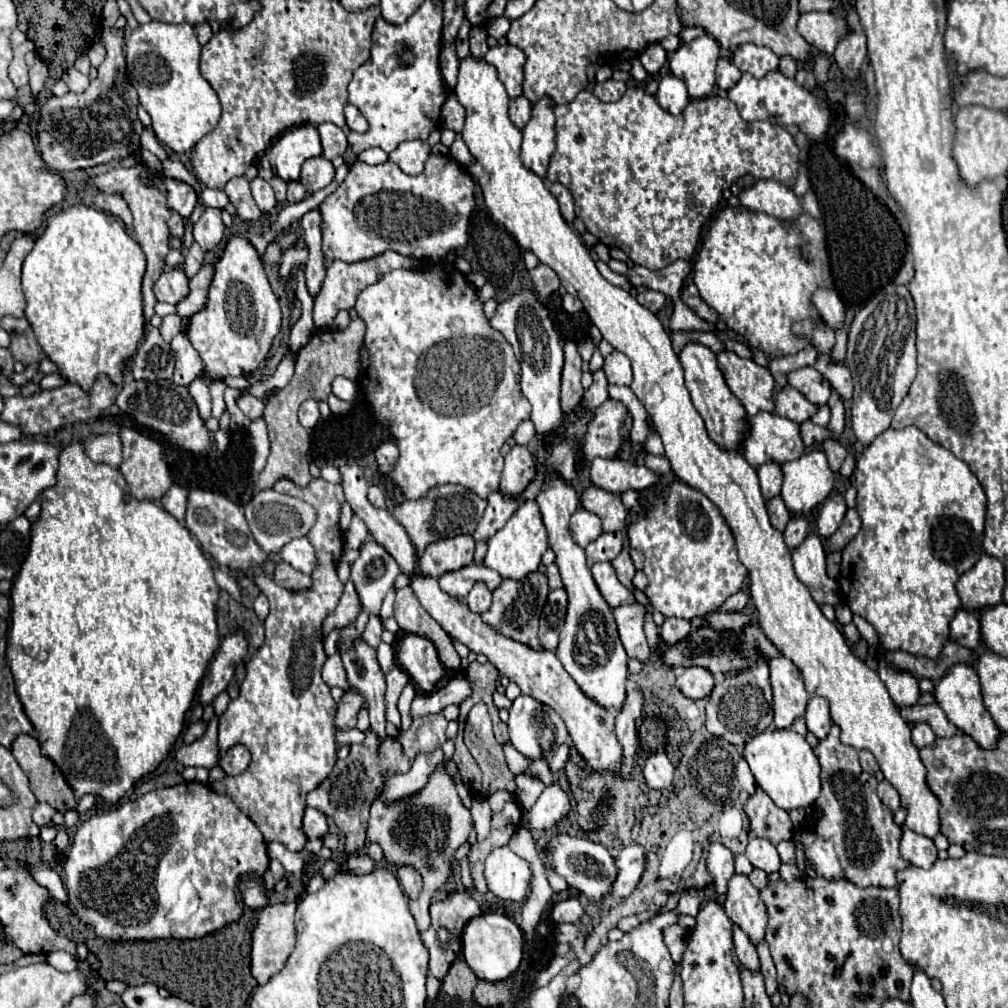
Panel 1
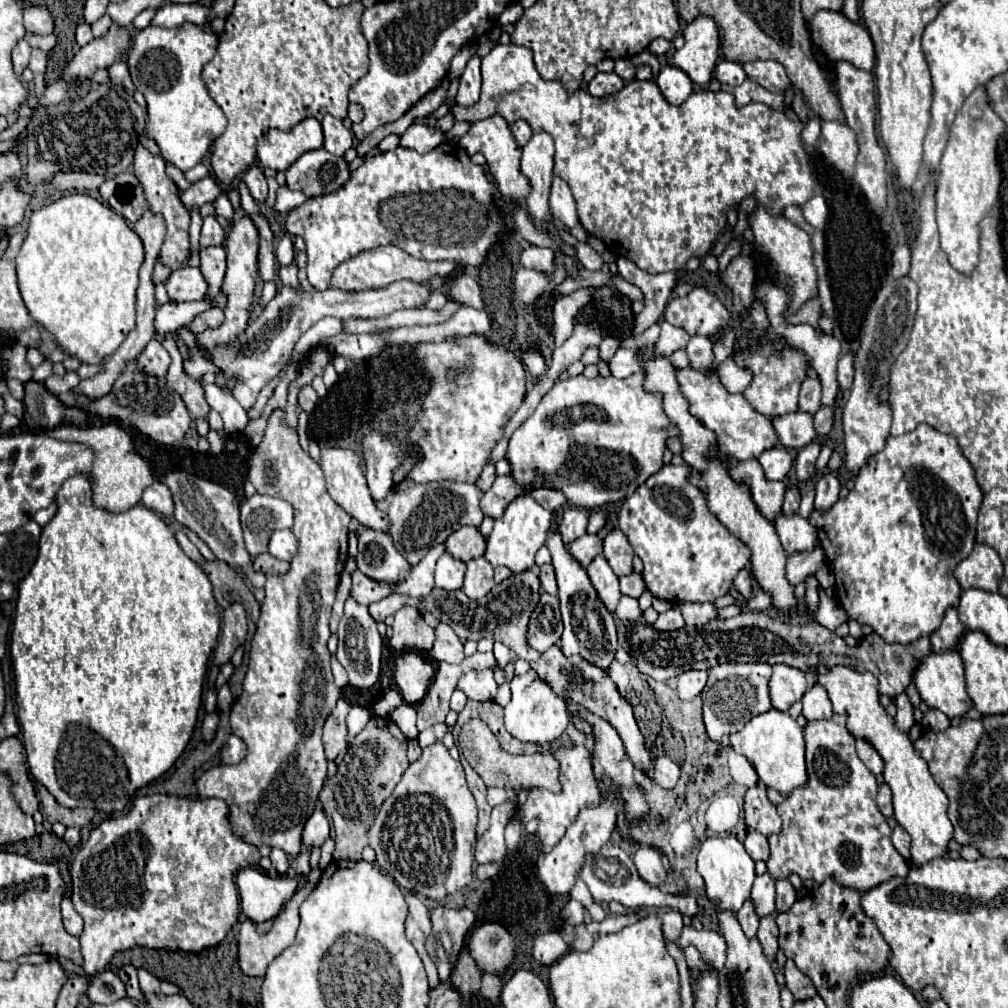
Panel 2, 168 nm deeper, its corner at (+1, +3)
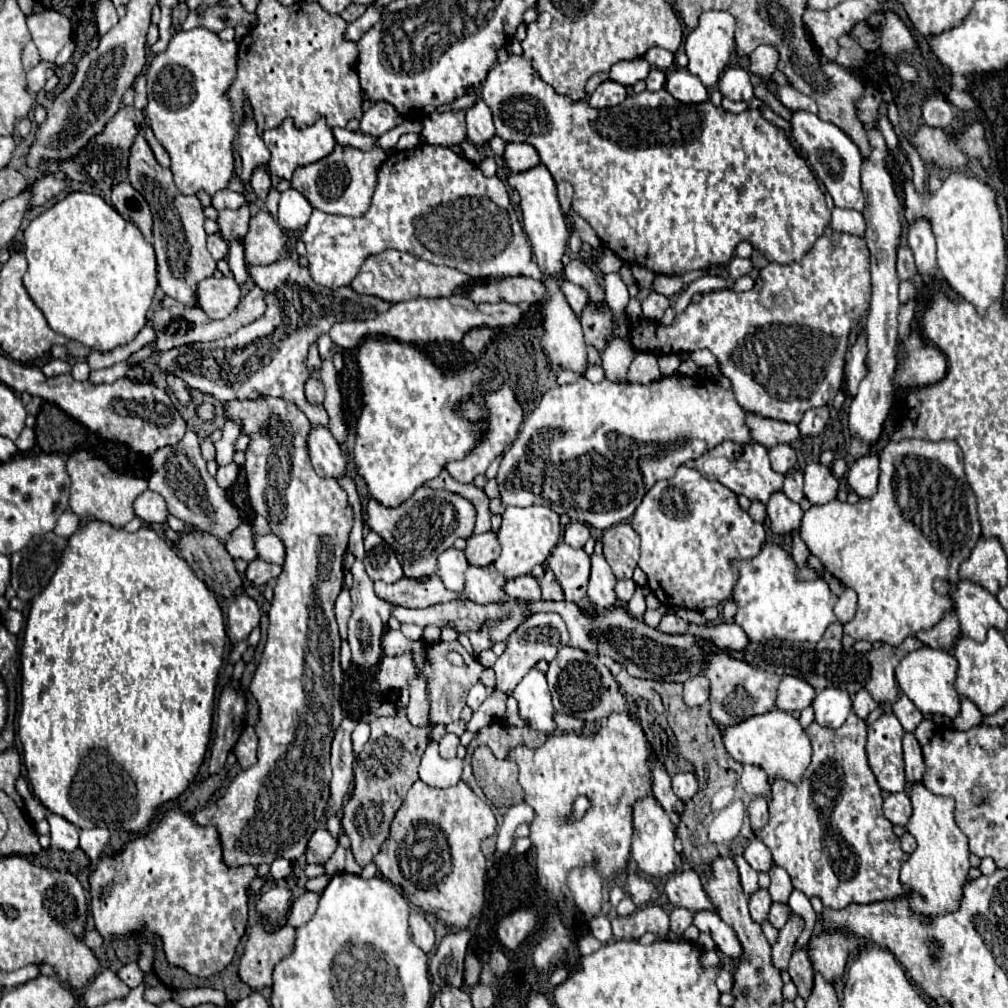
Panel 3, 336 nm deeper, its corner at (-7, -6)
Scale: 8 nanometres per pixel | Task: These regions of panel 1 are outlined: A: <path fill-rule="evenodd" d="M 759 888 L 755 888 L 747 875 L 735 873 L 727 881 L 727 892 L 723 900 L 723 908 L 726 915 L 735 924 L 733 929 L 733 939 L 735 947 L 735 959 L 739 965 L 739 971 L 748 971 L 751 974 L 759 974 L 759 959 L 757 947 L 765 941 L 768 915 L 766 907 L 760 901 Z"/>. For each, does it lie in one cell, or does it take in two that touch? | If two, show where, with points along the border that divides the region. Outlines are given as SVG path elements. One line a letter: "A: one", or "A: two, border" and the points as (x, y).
A: two, border (735, 926), (746, 936), (756, 947)

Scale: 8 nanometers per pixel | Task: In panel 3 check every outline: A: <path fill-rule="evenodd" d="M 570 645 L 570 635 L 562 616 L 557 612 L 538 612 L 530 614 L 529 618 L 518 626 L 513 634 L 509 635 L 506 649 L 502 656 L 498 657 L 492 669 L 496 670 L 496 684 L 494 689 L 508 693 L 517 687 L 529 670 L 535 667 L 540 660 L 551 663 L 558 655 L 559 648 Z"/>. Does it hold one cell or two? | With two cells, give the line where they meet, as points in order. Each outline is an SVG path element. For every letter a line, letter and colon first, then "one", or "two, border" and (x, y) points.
A: one

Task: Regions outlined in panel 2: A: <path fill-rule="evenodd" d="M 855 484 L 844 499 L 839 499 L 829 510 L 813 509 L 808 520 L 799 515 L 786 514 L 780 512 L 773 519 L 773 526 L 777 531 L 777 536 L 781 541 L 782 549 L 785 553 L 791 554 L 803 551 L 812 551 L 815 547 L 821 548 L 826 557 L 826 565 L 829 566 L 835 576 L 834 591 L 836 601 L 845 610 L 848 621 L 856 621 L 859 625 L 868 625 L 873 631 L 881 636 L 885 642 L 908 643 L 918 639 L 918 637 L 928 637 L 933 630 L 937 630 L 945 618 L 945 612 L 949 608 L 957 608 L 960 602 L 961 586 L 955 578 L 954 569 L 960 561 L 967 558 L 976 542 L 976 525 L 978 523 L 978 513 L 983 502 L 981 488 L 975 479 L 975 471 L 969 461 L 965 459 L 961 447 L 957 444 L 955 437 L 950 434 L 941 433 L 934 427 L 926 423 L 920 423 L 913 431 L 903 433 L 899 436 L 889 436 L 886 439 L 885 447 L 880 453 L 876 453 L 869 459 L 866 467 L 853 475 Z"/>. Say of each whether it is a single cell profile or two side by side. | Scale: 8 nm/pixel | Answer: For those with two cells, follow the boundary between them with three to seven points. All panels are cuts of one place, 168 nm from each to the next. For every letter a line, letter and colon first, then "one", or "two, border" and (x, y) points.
A: two, border (808, 519), (808, 522), (815, 529), (818, 546)

